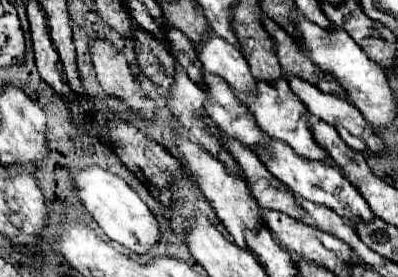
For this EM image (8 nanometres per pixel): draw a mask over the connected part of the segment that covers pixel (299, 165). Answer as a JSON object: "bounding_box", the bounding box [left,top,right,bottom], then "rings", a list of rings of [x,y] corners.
{"bounding_box":[256,140,374,222],"rings":[[[270,140],[268,148],[256,148],[256,154],[260,160],[266,164],[266,168],[280,180],[284,182],[294,194],[332,208],[338,216],[342,218],[360,218],[362,222],[370,222],[374,218],[372,210],[368,208],[366,200],[360,196],[360,192],[348,182],[348,178],[334,166],[328,166],[324,162],[310,162],[300,158],[292,148],[278,140]]]}

